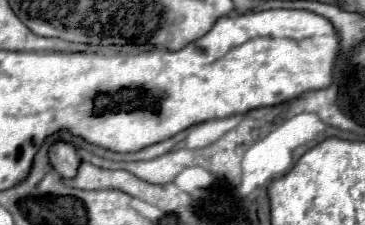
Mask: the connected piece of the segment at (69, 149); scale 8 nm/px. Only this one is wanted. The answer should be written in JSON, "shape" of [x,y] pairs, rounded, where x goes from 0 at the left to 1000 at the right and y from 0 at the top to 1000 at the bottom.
{"shape":[[[162,631],[162,640],[140,649],[134,711],[140,711],[145,756],[167,791],[200,791],[216,756],[216,729],[222,729],[211,667],[195,640],[178,640],[178,631]]]}

